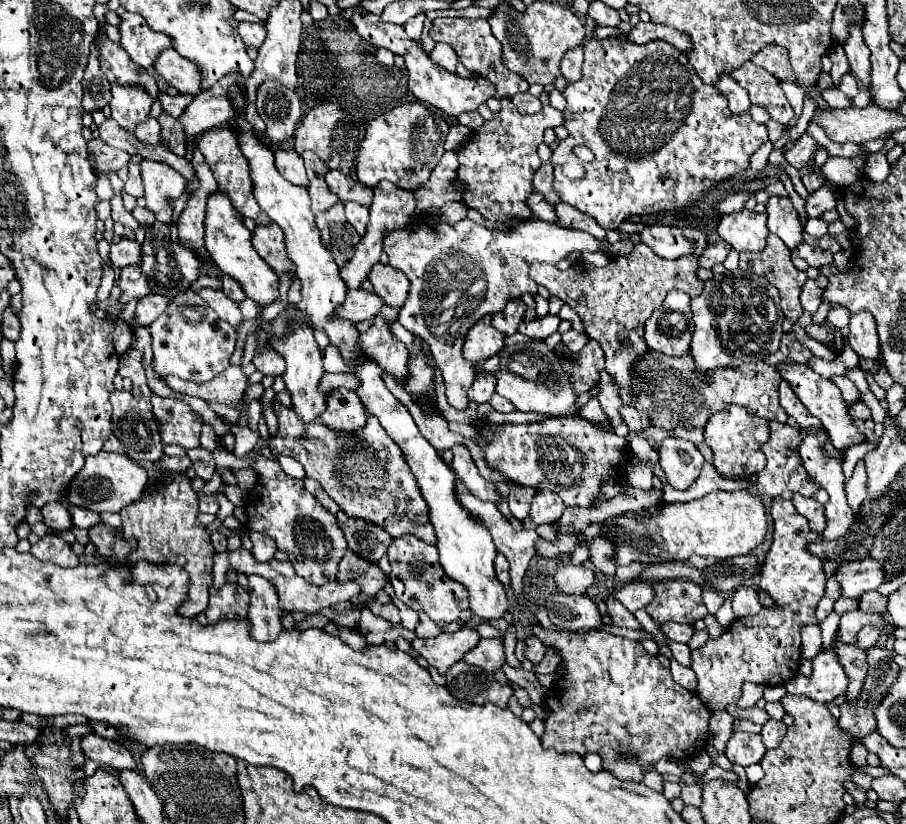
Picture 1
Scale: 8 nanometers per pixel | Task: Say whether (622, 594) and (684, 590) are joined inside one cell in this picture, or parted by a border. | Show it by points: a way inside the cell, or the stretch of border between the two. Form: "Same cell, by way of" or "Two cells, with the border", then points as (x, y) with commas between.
Two cells, with the border (645, 608), (651, 601), (653, 601), (656, 595), (656, 590), (648, 580)

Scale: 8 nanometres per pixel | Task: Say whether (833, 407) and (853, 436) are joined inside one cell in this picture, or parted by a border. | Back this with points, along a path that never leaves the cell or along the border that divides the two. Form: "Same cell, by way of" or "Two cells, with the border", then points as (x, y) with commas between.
Same cell, by way of (840, 423)

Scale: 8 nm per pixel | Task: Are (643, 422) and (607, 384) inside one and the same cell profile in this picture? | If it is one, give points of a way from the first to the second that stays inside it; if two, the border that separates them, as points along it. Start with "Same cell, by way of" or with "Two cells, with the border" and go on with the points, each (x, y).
Two cells, with the border (628, 402), (626, 406), (624, 406), (624, 408), (621, 409), (621, 413), (622, 416), (625, 418), (626, 424), (629, 426), (630, 430)

